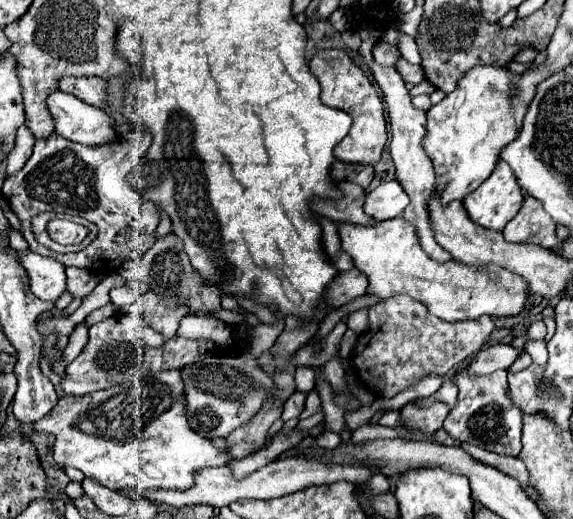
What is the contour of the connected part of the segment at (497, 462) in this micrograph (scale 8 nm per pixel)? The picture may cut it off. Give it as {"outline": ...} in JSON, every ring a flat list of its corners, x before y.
{"outline":[[464,443,462,449,468,451,474,459,480,459,482,463,488,463,490,467,494,467,494,469,498,469,498,471,502,471,502,473,514,477,514,479,518,479,520,485,522,485,522,489,530,495,530,499,536,501,536,491,528,487,528,471,526,471,524,463,522,463,518,457,496,455,496,453,492,453,492,451,486,451,486,449,476,447,476,445,470,445,470,443]]}

